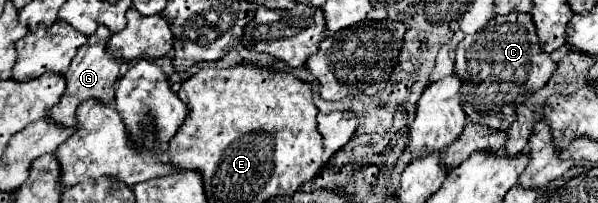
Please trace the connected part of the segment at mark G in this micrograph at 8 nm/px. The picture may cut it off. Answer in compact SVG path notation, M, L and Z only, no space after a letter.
M100 27L92 37L88 37L88 43L84 47L80 47L78 55L74 57L74 61L70 63L68 71L62 73L64 79L66 79L66 93L60 97L60 101L50 107L48 111L48 119L54 121L56 125L60 127L72 127L72 123L76 123L76 107L82 103L82 101L88 101L88 99L104 99L108 95L112 95L114 91L114 85L116 81L120 79L122 75L122 61L116 61L112 59L108 53L106 53L106 43L110 39L110 31Z

